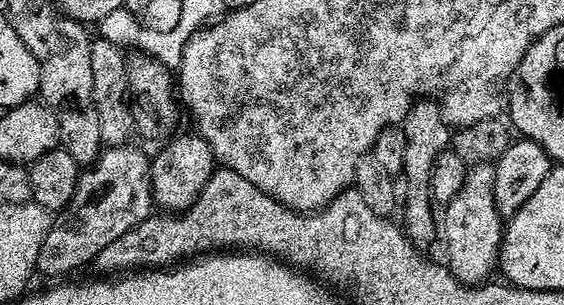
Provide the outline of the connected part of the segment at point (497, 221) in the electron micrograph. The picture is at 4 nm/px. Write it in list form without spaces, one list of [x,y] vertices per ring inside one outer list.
[[[472,165],[465,176],[465,184],[461,184],[461,192],[445,203],[447,211],[441,214],[441,238],[447,241],[445,265],[452,276],[464,284],[486,283],[492,277],[491,269],[497,266],[505,222],[493,200],[494,175],[494,165]]]

